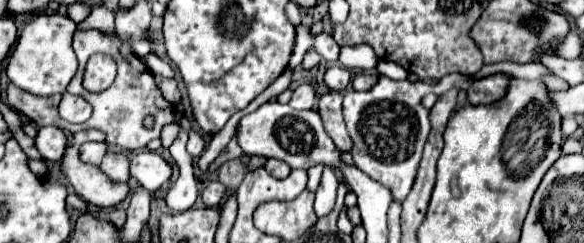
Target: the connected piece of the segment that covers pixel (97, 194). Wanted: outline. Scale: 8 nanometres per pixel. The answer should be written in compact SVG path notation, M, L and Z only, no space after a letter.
M85 129L73 135L73 145L65 151L63 173L69 177L75 193L99 209L115 209L129 195L129 183L113 183L99 167L79 161L79 145L85 141L99 141L101 131Z

